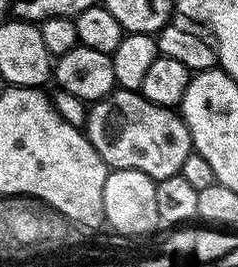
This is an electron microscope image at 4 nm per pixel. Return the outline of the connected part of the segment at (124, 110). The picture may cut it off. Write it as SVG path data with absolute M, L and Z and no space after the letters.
M117 88L102 100L91 103L86 133L98 156L102 156L102 160L111 169L134 168L138 172L146 172L146 176L157 180L178 174L186 156L194 153L192 137L179 113L175 109L146 100L135 90Z

